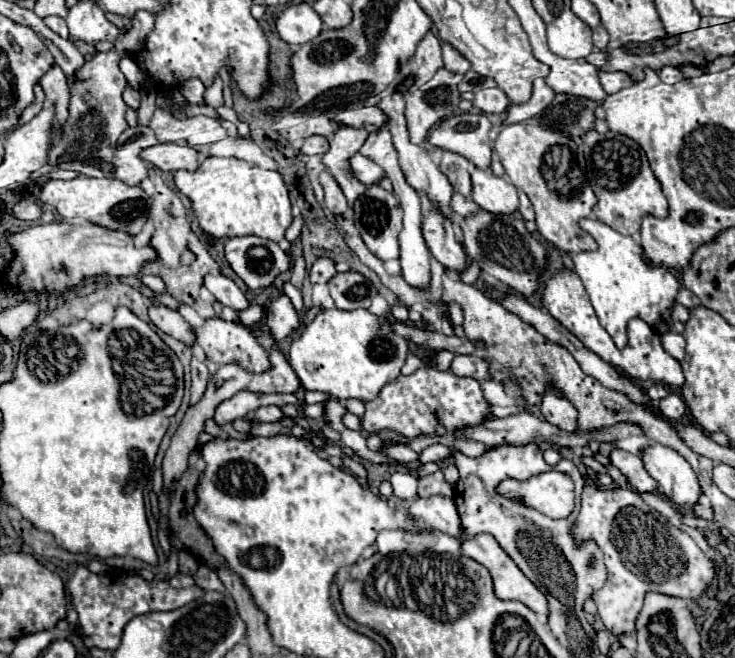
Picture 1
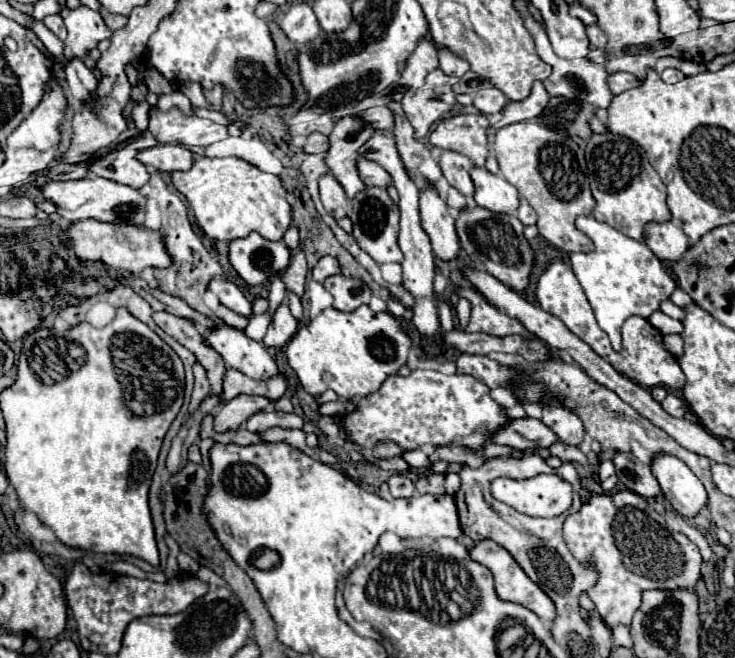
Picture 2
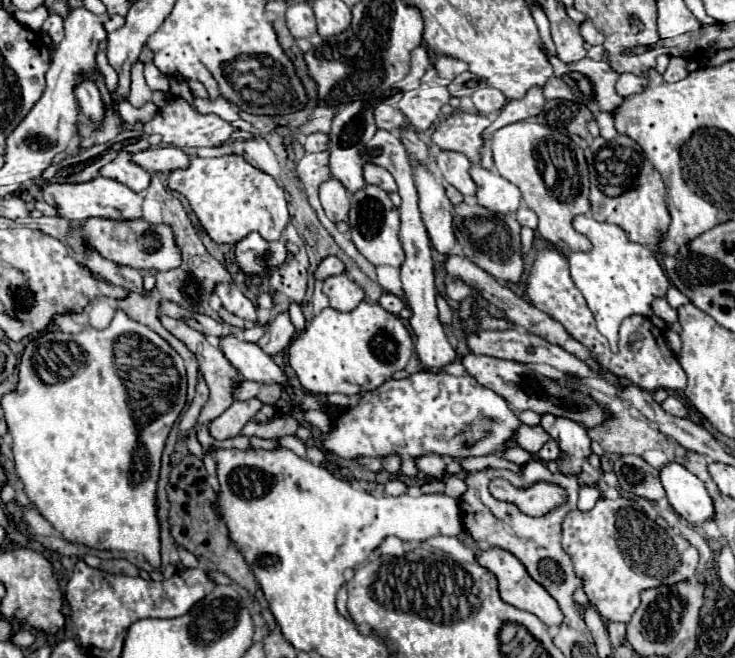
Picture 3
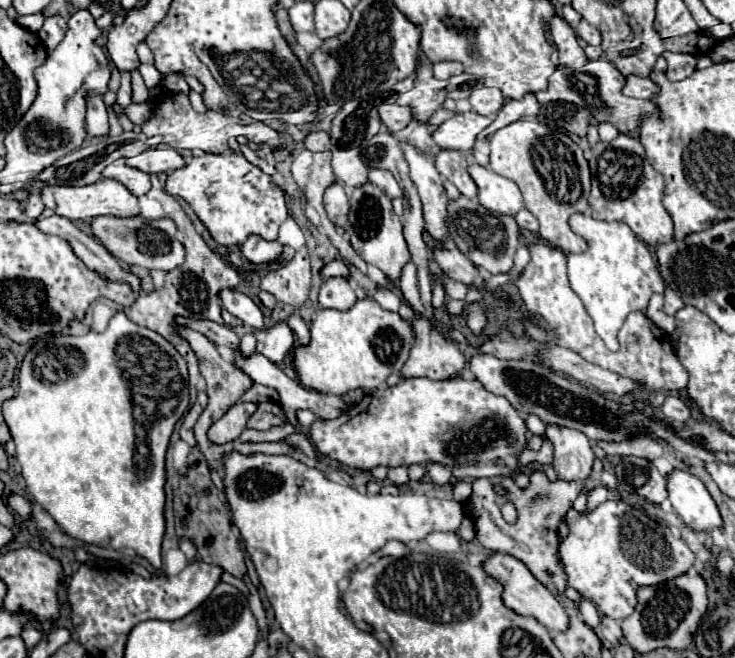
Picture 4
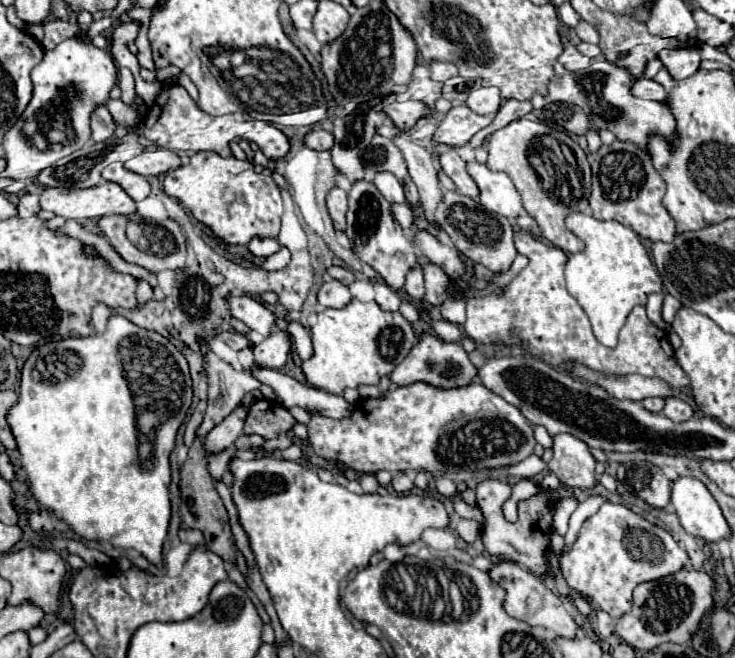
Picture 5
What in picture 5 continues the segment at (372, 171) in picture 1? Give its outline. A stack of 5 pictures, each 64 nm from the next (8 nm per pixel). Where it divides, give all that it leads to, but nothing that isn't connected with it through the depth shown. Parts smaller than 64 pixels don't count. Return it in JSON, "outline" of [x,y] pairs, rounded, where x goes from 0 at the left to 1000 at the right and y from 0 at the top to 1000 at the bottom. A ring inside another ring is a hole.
{"outline":[[[514,261],[509,271],[509,280],[531,310],[552,310],[550,286],[531,261]]]}

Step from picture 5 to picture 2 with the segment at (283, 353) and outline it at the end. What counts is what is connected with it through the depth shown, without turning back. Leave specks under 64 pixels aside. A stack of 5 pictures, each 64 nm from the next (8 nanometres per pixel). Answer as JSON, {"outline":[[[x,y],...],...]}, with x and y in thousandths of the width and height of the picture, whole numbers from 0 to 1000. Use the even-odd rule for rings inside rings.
{"outline":[[[384,462],[373,474],[373,483],[365,495],[365,505],[356,517],[356,523],[359,523],[359,529],[384,529],[395,520],[395,514],[403,508],[403,502],[405,502],[403,483],[395,477],[395,468],[389,462]]]}

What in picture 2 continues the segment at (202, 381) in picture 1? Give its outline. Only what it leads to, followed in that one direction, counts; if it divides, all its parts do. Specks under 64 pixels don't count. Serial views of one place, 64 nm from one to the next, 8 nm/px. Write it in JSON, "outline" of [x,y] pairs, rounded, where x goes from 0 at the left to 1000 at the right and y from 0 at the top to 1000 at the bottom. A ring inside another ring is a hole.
{"outline":[[[269,550],[264,553],[264,574],[267,574],[267,581],[264,581],[264,599],[261,599],[261,608],[256,617],[256,632],[261,632],[269,623],[269,617],[275,614],[275,608],[286,602],[286,584],[283,584],[280,565],[278,565],[278,559],[272,559]]]}

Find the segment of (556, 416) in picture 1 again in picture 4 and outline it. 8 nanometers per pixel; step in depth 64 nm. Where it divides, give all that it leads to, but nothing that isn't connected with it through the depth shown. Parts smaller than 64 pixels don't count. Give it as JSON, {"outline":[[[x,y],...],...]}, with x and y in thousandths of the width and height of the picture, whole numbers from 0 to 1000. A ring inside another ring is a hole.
{"outline":[[[743,650],[743,663],[754,678],[751,708],[759,726],[773,733],[797,733],[811,696],[803,669],[778,650]]]}

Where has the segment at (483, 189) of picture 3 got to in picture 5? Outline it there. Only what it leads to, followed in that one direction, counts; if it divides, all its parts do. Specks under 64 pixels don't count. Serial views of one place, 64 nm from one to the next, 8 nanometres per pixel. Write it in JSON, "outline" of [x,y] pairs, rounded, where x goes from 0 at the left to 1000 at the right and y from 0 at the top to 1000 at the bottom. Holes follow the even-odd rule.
{"outline":[[[639,246],[637,264],[650,280],[653,310],[664,322],[675,322],[680,328],[688,328],[691,334],[702,334],[710,325],[707,295],[686,261],[669,261],[661,255],[661,249]]]}

